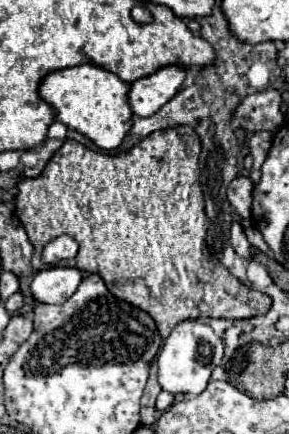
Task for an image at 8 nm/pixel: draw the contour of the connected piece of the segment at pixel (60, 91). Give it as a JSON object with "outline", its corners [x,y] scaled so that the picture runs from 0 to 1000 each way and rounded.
{"outline":[[[273,147],[253,157],[176,166],[149,180],[135,217],[197,253],[197,276],[322,323],[349,346],[398,346],[419,336],[460,290],[460,253],[446,244],[446,194],[405,171],[322,147]]]}

